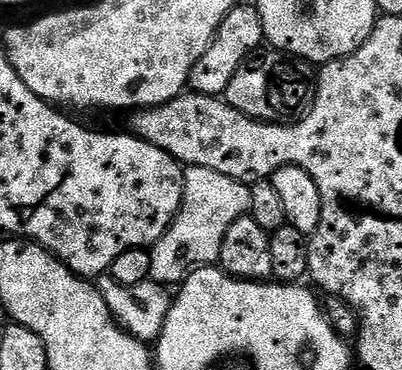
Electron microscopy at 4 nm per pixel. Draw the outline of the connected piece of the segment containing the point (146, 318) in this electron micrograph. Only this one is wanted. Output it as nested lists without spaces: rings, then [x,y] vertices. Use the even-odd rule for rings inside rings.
[[[189,167],[184,172],[184,203],[176,214],[176,220],[168,226],[168,232],[153,243],[150,250],[152,260],[150,261],[150,279],[142,283],[126,286],[124,283],[117,283],[115,278],[104,277],[99,280],[98,286],[106,305],[112,311],[117,323],[127,329],[143,343],[152,345],[160,338],[166,325],[166,317],[172,308],[173,292],[167,291],[160,283],[173,283],[179,285],[192,274],[198,267],[207,267],[215,264],[220,257],[220,250],[224,244],[226,233],[234,221],[238,221],[243,215],[250,211],[250,187],[249,184],[240,179],[231,179],[222,173],[214,173],[214,169],[202,169],[201,167]]]

